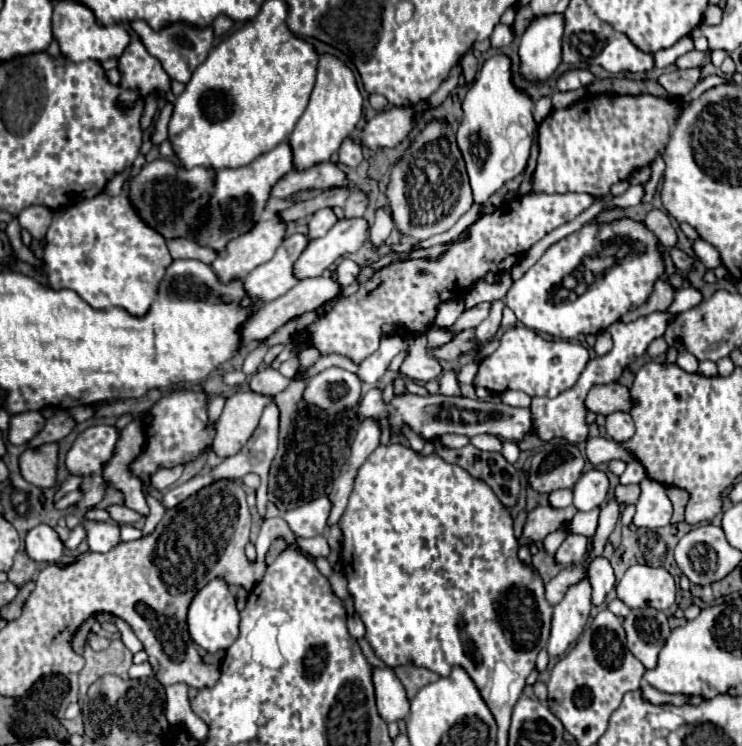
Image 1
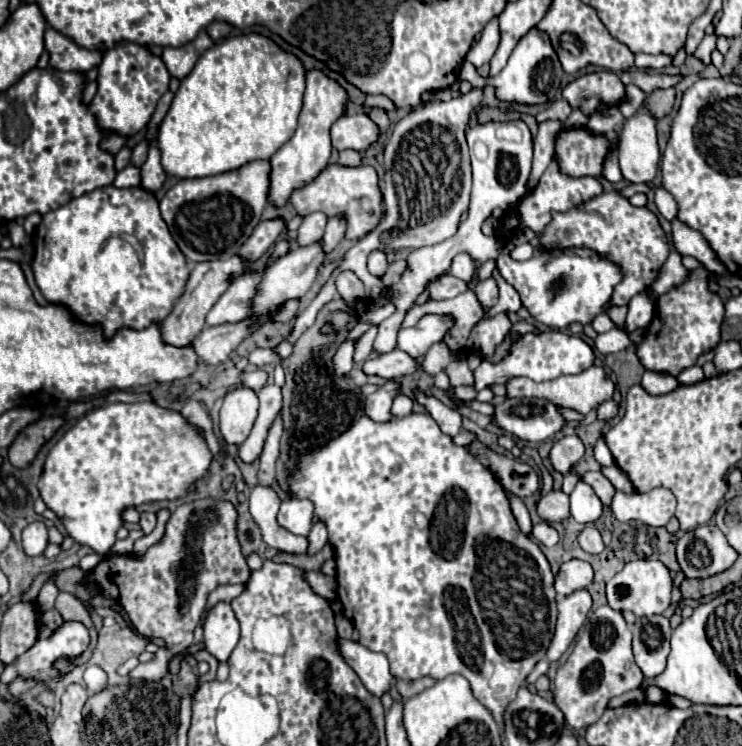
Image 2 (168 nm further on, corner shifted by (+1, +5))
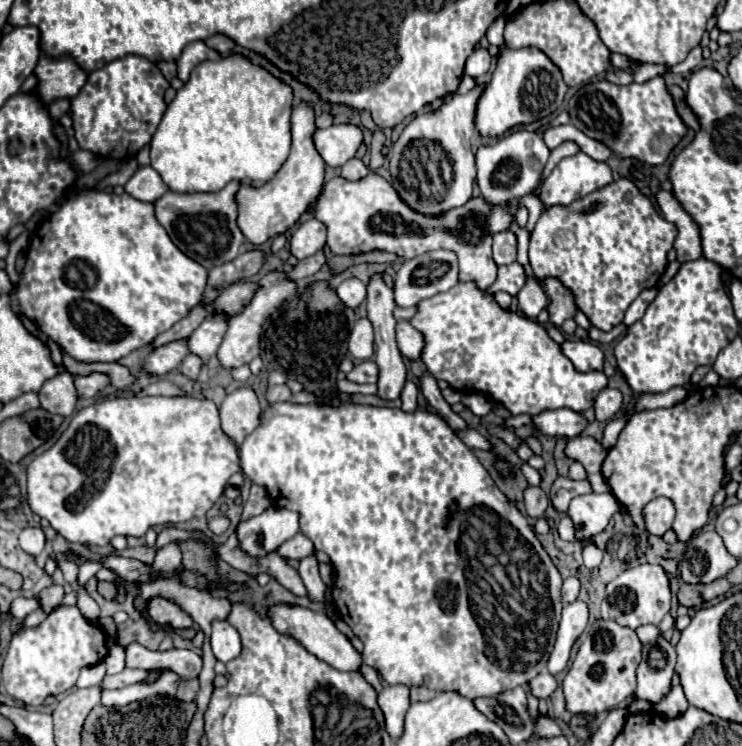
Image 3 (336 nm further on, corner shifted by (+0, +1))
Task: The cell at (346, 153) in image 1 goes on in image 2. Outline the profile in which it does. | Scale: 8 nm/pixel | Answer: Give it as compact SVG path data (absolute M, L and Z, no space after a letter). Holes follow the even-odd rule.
M344 150L344 152L340 152L340 164L342 166L360 166L362 158L356 150Z

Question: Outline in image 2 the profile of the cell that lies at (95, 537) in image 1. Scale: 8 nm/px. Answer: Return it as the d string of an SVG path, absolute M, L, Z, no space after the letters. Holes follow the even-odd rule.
M152 400L136 404L114 402L90 410L72 424L72 428L48 452L36 486L44 504L62 520L68 536L104 556L116 542L116 532L122 526L125 508L146 502L184 498L188 492L192 492L196 482L208 476L210 464L212 452L200 428L188 422L188 418L184 418L180 412L162 408Z

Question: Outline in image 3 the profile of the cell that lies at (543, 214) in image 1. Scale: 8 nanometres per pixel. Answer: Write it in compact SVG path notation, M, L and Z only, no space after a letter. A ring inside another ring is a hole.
M579 152L571 158L563 158L553 168L539 198L545 210L553 206L569 206L571 202L601 190L611 182L611 170L605 162L597 162Z

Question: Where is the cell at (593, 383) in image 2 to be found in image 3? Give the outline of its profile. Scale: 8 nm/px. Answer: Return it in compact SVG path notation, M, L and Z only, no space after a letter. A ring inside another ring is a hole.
M457 284L449 292L419 302L417 308L419 310L411 318L411 324L425 336L427 346L421 360L429 372L437 380L447 380L455 390L477 390L491 394L491 398L501 402L511 414L539 414L541 410L555 408L571 408L581 414L589 410L595 396L607 388L607 376L603 372L577 372L571 360L559 352L559 344L547 336L543 326L521 314L511 314L499 308L493 298L485 296L485 292L475 288L475 284Z

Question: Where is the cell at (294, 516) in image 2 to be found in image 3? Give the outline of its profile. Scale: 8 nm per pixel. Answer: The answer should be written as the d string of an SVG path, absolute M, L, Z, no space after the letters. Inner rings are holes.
M271 506L263 514L237 524L241 548L251 556L273 552L281 542L299 532L299 514L287 508Z

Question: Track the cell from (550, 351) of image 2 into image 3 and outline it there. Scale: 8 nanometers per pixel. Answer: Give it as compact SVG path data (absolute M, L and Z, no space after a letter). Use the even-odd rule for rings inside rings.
M565 340L561 344L561 352L573 362L575 370L579 372L591 372L603 368L603 352L591 342Z

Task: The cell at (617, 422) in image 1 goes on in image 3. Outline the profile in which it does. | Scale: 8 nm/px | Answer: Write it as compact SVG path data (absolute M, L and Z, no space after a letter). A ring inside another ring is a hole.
M605 388L597 398L595 398L595 418L599 422L607 422L611 420L619 408L621 408L621 392L619 390L611 390L611 388Z

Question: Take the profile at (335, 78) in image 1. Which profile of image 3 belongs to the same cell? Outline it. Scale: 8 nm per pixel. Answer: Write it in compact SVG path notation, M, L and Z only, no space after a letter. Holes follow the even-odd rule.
M301 102L291 116L291 136L293 146L291 154L285 160L285 164L279 168L279 172L265 182L263 186L251 186L241 184L237 192L237 204L239 204L239 228L243 228L243 234L249 242L255 246L261 246L267 238L275 234L287 232L299 216L309 208L309 204L315 200L315 196L323 188L325 178L325 160L317 152L313 144L313 134L317 132L315 126L315 110L309 102Z

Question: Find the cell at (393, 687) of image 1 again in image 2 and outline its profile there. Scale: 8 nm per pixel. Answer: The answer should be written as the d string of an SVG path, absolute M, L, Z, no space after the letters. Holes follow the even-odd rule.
M338 636L338 652L372 694L382 696L390 688L390 682L394 678L388 670L388 658L384 654L372 652L362 644L344 640L340 636Z

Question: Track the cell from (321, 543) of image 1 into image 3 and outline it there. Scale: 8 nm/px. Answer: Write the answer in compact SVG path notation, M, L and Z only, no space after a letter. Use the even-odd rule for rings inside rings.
M301 532L297 533L290 540L283 542L283 544L277 548L277 554L279 554L281 558L297 558L297 560L309 556L311 552L313 552L313 544L311 544L311 540Z

